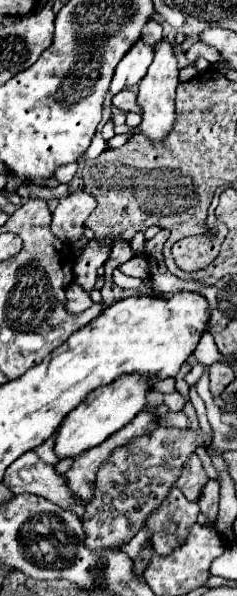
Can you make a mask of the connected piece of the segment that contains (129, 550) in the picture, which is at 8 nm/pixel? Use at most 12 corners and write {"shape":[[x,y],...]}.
{"shape":[[147,526],[141,528],[129,544],[123,544],[121,550],[133,558],[141,552],[151,534]]}

